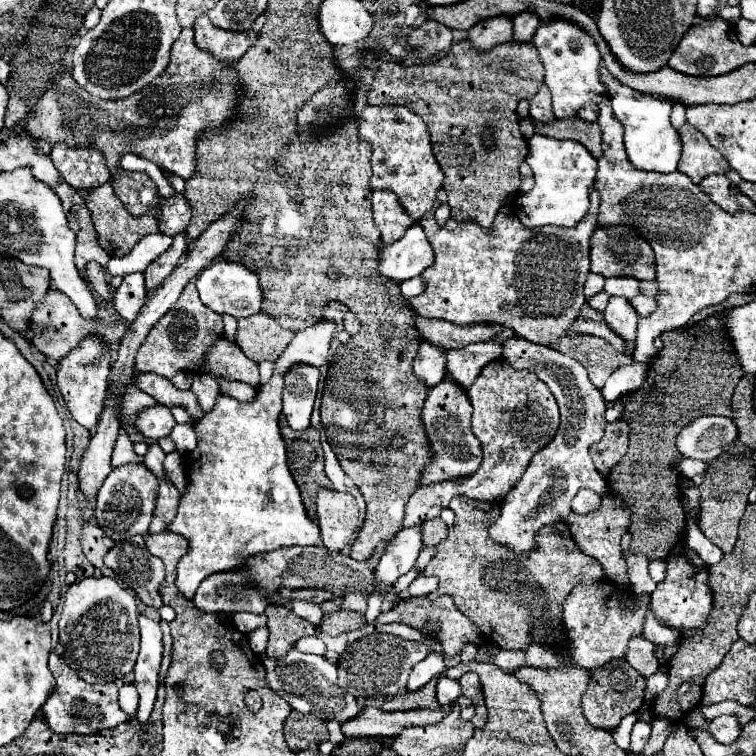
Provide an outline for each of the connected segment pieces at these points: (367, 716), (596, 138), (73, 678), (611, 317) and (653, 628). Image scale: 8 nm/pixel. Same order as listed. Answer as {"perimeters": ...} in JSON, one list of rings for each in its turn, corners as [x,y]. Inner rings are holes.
{"perimeters":[[[[366,706],[358,716],[350,718],[342,724],[342,734],[346,738],[362,738],[362,736],[396,736],[404,728],[410,726],[426,726],[436,724],[448,714],[450,706],[440,710],[410,710],[410,712],[382,712],[374,706]]],[[[574,116],[572,118],[566,118],[562,120],[554,120],[552,124],[538,124],[534,122],[536,126],[536,132],[540,134],[546,134],[546,136],[552,136],[552,138],[558,140],[574,140],[580,142],[582,146],[586,146],[590,150],[590,154],[594,158],[600,158],[602,154],[602,148],[600,148],[600,142],[602,142],[602,130],[596,122],[584,122],[582,118]]],[[[56,652],[50,654],[50,670],[56,676],[56,686],[42,706],[44,720],[48,722],[50,730],[54,730],[56,734],[96,734],[102,730],[116,728],[122,722],[128,722],[128,716],[118,704],[116,684],[86,684]]],[[[610,296],[608,306],[604,310],[604,320],[612,330],[616,330],[626,342],[628,342],[628,354],[634,352],[634,340],[636,340],[636,324],[640,320],[634,306],[620,296]]],[[[648,610],[648,618],[646,618],[646,626],[644,626],[644,634],[642,634],[646,640],[654,642],[654,644],[660,644],[664,646],[664,656],[666,656],[666,662],[676,654],[676,648],[680,644],[680,634],[674,630],[674,628],[668,628],[668,626],[662,626],[656,622],[656,618],[652,616],[652,612]]]]}

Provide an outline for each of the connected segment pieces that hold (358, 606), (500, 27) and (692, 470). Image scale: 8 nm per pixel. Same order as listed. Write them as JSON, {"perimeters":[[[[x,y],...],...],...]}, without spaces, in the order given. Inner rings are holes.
{"perimeters":[[[[352,592],[350,596],[344,596],[342,606],[344,610],[356,610],[356,612],[366,612],[366,596],[362,592]]],[[[488,18],[478,22],[468,32],[468,40],[476,50],[490,50],[496,44],[512,42],[512,20],[510,18]]],[[[684,458],[684,460],[678,460],[678,462],[676,462],[676,468],[678,468],[678,472],[680,472],[682,476],[686,476],[686,478],[692,480],[692,478],[698,478],[698,476],[702,476],[702,474],[706,472],[708,462]]]]}

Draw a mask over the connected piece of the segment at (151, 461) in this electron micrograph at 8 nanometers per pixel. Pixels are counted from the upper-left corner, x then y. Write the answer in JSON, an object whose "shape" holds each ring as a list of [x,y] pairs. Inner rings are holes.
{"shape":[[[152,444],[150,450],[148,450],[148,454],[144,456],[144,464],[146,464],[146,468],[150,468],[150,470],[156,474],[156,478],[172,484],[170,476],[168,476],[166,470],[164,470],[164,456],[166,456],[166,454],[162,452],[162,448],[160,448],[158,444]]]}

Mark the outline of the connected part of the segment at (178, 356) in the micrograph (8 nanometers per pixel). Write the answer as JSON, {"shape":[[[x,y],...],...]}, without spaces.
{"shape":[[[190,282],[182,290],[176,308],[166,312],[148,332],[146,340],[136,352],[136,370],[138,372],[154,372],[164,378],[172,378],[176,372],[200,372],[204,354],[216,344],[218,338],[224,336],[222,318],[208,310],[198,298],[196,286]]]}

